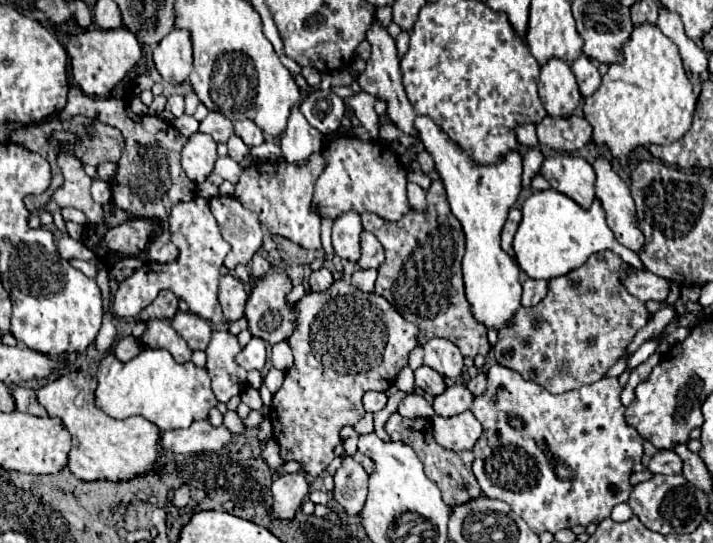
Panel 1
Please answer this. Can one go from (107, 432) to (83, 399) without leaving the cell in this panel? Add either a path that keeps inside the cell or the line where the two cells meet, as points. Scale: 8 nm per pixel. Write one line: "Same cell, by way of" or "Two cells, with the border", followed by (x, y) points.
Same cell, by way of (98, 416)

